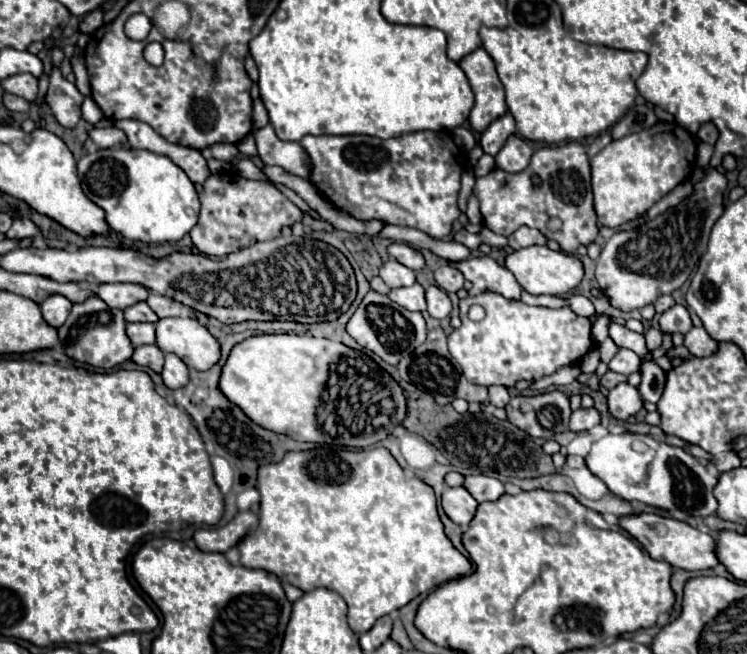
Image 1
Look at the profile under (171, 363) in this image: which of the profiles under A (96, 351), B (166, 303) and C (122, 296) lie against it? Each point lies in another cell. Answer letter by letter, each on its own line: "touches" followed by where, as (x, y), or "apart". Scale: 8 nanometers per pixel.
A: apart
B: apart
C: apart

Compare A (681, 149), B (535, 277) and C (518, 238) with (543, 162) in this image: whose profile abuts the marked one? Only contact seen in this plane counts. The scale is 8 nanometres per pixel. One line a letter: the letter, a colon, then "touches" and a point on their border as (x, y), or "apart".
A: touches (592, 193)
B: touches (569, 253)
C: touches (530, 227)

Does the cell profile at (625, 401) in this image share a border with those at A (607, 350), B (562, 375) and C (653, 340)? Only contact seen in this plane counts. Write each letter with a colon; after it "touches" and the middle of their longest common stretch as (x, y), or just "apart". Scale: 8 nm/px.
A: apart
B: apart
C: apart

